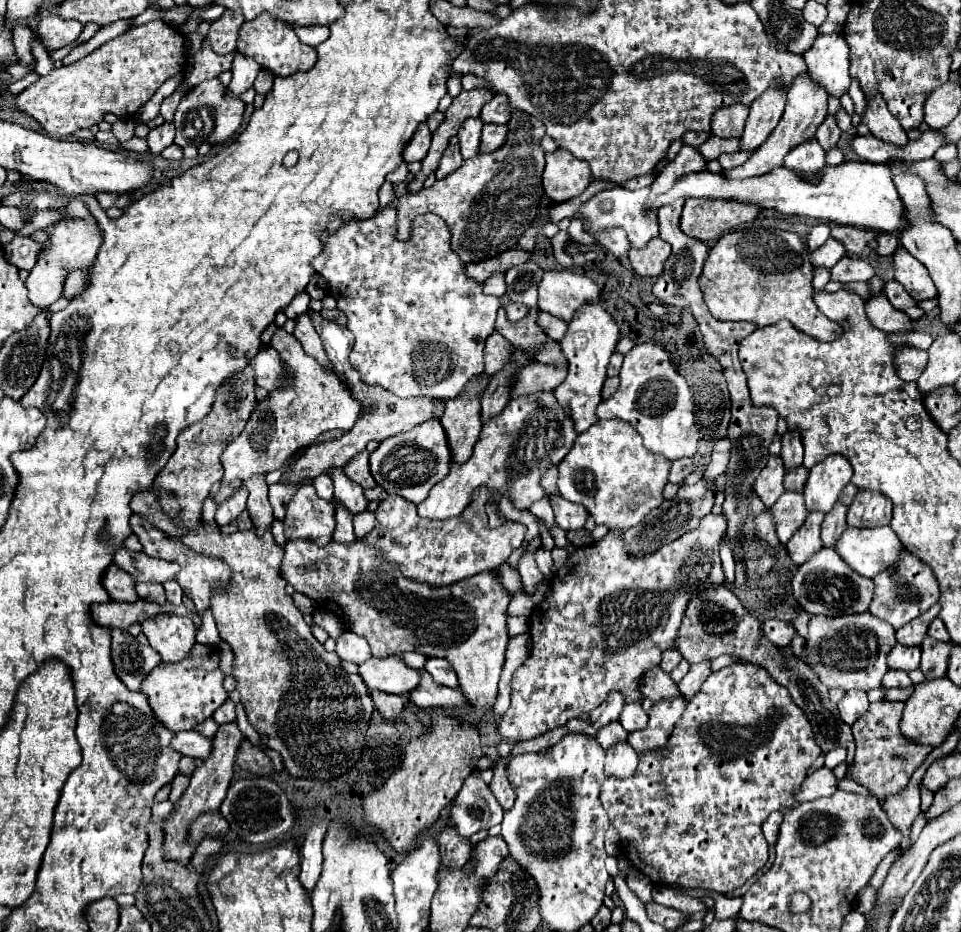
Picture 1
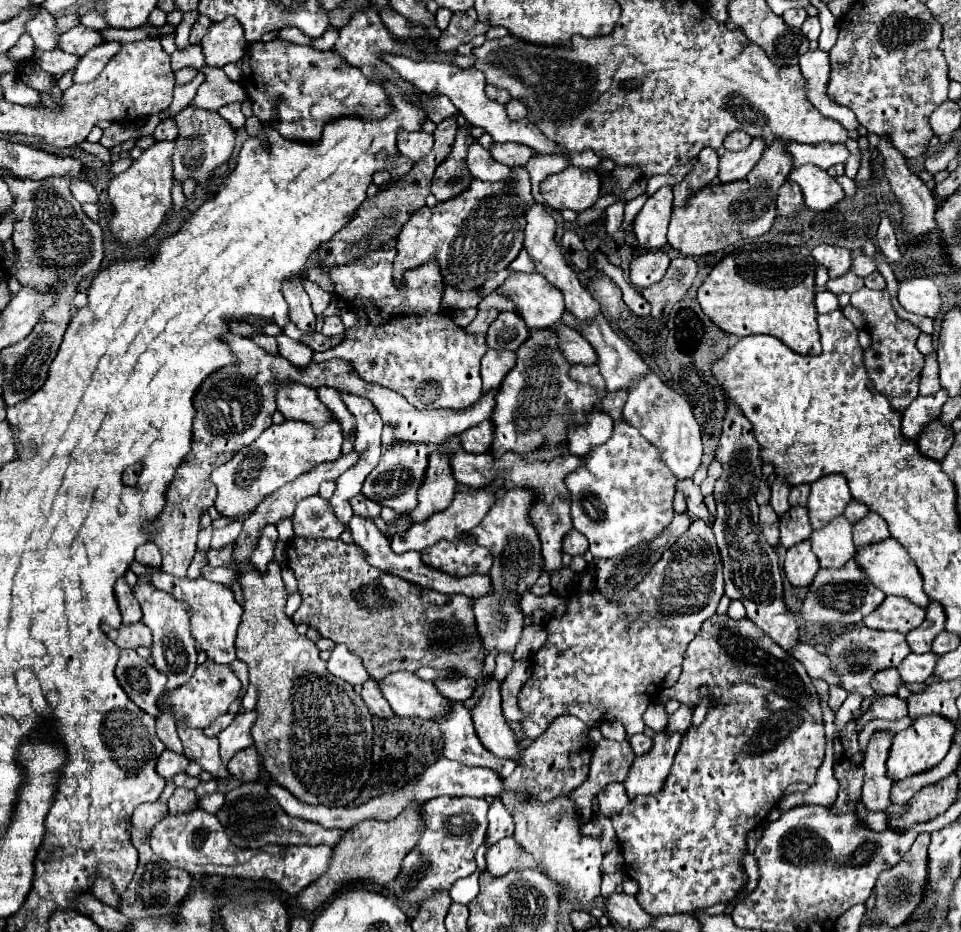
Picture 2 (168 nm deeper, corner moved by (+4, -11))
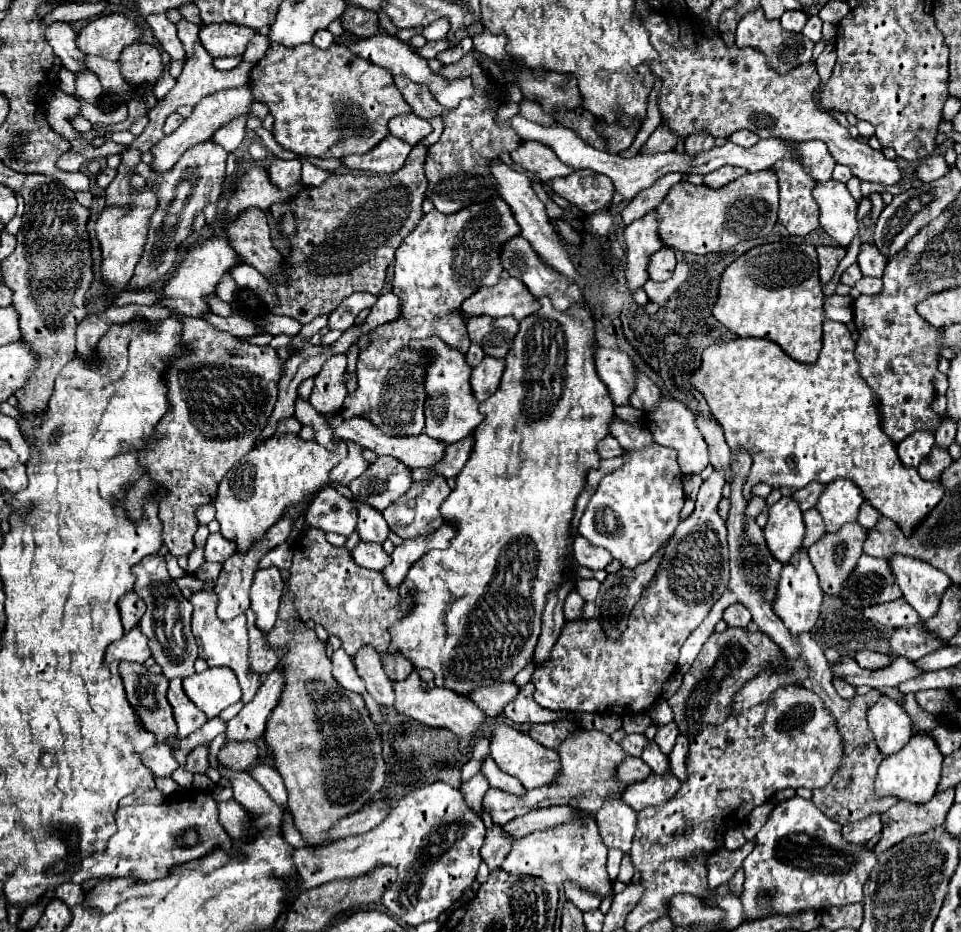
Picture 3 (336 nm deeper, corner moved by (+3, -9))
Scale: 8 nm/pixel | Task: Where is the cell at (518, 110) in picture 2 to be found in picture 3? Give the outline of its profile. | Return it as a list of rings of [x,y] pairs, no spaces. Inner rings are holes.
[[[522,100],[522,102],[520,102],[520,116],[528,118],[528,120],[532,120],[532,122],[536,122],[536,124],[542,124],[542,126],[552,126],[552,124],[556,124],[554,118],[548,116],[548,114],[544,114],[542,108],[540,108],[536,102],[532,102],[532,100]]]

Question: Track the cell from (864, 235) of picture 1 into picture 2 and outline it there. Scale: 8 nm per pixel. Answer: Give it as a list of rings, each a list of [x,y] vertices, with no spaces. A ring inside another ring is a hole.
[[[817,246],[813,250],[813,258],[827,268],[829,278],[839,278],[847,274],[853,262],[851,252],[847,248],[837,248],[837,246]]]

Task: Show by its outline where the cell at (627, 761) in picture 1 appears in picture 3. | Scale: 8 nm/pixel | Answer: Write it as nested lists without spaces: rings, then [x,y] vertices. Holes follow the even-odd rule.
[[[610,798],[610,802],[606,802],[606,806],[602,806],[594,816],[604,844],[608,848],[620,848],[628,852],[636,832],[634,810],[630,810],[630,806],[622,802],[622,798]]]

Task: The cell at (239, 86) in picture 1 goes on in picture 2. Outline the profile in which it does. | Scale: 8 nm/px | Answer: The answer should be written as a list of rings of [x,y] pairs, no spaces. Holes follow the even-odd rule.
[[[233,102],[233,104],[227,104],[227,106],[219,108],[219,114],[231,124],[233,130],[239,130],[239,128],[245,126],[245,120],[247,120],[247,118],[243,116],[239,102]]]

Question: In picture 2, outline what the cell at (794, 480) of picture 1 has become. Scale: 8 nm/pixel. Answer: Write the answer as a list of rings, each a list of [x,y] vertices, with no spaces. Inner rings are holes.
[[[809,484],[793,486],[791,488],[791,494],[789,494],[789,504],[791,506],[805,506],[807,504],[807,496],[809,496],[809,490],[811,490]]]

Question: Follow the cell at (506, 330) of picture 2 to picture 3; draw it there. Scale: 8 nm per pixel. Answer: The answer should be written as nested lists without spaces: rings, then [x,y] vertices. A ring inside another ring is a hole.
[[[474,316],[466,324],[468,336],[472,342],[482,344],[484,352],[494,358],[504,358],[518,334],[518,320],[512,316],[492,318],[492,316]]]

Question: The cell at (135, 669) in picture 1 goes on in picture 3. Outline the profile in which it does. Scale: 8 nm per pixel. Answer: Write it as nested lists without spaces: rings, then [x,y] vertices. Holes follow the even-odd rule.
[[[120,662],[120,676],[124,680],[128,702],[134,706],[142,726],[146,726],[146,730],[154,732],[158,742],[164,742],[170,734],[176,734],[176,722],[174,722],[170,704],[166,700],[168,678],[164,674],[152,674],[146,664],[136,664],[136,662]]]

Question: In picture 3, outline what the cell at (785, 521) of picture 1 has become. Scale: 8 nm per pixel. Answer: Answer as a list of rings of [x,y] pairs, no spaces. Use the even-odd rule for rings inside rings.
[[[816,508],[806,510],[802,516],[804,516],[804,524],[806,524],[806,534],[804,534],[802,546],[808,548],[808,546],[812,546],[816,540],[820,540],[820,538],[826,534],[826,530],[824,530],[822,516],[820,516],[820,512],[818,512]]]

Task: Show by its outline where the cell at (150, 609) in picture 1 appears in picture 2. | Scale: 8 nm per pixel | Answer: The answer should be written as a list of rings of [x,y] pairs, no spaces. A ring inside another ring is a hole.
[[[103,624],[103,632],[119,646],[119,648],[131,648],[135,650],[137,646],[145,646],[149,648],[151,646],[151,632],[149,628],[145,628],[145,624],[123,624],[119,630],[113,630],[109,628],[107,624]]]

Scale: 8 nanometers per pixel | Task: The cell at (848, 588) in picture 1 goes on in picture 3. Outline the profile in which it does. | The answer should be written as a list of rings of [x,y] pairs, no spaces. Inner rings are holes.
[[[862,554],[858,566],[852,570],[840,598],[852,608],[866,608],[882,602],[900,598],[902,592],[896,588],[888,564],[882,558]]]

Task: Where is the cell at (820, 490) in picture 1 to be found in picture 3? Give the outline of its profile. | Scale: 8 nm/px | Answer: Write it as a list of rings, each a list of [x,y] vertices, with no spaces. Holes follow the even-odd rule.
[[[836,478],[834,482],[826,484],[816,504],[816,510],[824,518],[826,532],[838,532],[840,526],[856,522],[862,502],[862,492],[854,482],[846,478]]]

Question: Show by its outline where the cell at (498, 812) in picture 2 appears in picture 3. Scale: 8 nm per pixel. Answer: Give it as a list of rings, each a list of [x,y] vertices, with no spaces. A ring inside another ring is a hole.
[[[494,824],[488,832],[486,832],[486,840],[482,844],[482,860],[488,864],[490,870],[500,868],[502,860],[506,858],[506,854],[510,852],[512,846],[512,838],[502,830],[502,826]]]

